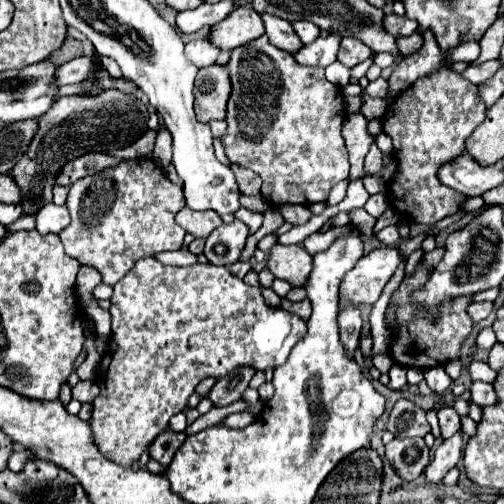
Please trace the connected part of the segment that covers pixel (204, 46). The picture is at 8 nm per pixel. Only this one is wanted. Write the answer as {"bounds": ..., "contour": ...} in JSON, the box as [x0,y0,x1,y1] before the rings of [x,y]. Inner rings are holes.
{"bounds":[185,40,221,68],"contour":[[[191,40],[189,44],[185,44],[185,56],[197,68],[213,66],[217,56],[219,56],[219,52],[221,50],[211,46],[211,44],[207,44],[207,40]]]}

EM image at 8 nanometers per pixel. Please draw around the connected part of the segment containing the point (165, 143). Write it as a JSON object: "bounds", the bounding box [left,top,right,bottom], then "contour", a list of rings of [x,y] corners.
{"bounds":[153,130,171,168],"contour":[[[159,130],[155,134],[153,154],[155,154],[155,162],[161,168],[167,168],[171,164],[171,134],[167,130]]]}

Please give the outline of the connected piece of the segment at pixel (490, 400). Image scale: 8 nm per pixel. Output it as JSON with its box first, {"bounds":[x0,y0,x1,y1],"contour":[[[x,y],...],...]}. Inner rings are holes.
{"bounds":[469,381,497,408],"contour":[[[474,381],[469,388],[469,392],[471,392],[471,400],[481,408],[495,404],[495,400],[497,400],[493,386],[487,382]]]}

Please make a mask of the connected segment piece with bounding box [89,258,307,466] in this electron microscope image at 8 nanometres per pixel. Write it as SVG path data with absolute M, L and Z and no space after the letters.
M141 258L135 262L135 266L115 284L113 288L113 296L111 296L111 318L113 318L113 334L111 334L111 340L109 340L109 348L107 352L103 354L101 358L101 364L99 364L99 370L97 370L97 376L95 376L95 382L99 382L99 396L93 400L93 416L91 416L91 428L93 428L93 434L95 434L95 444L99 446L99 450L109 458L109 460L115 460L123 466L131 466L135 460L139 460L139 456L143 454L145 446L169 424L169 418L177 412L181 412L185 406L187 406L187 398L193 394L193 388L207 376L213 376L213 378L221 378L229 372L233 372L235 368L255 368L255 370L267 370L267 368L277 368L279 364L283 364L291 352L291 348L307 334L307 322L293 314L293 312L287 312L283 310L281 306L279 308L273 308L273 306L267 306L265 300L263 300L263 294L261 294L261 288L253 288L249 284L245 284L241 278L233 276L227 266L213 266L213 264L193 264L193 266L187 266L187 268L175 268L175 266L165 266L161 262L157 262L155 258Z

